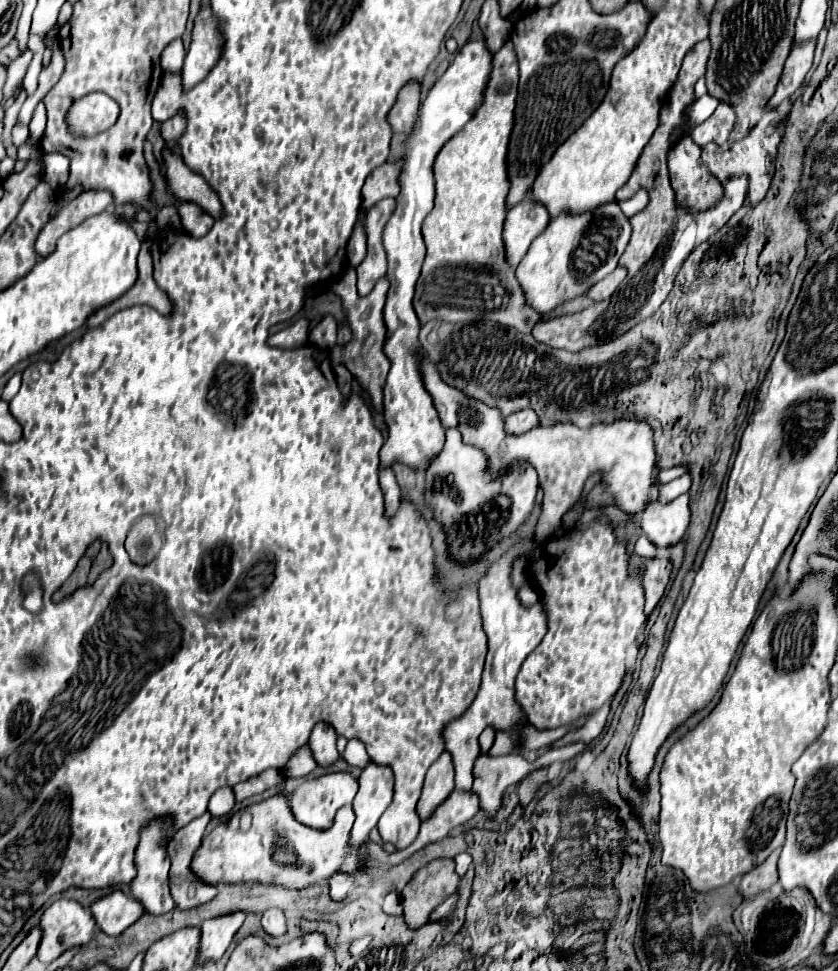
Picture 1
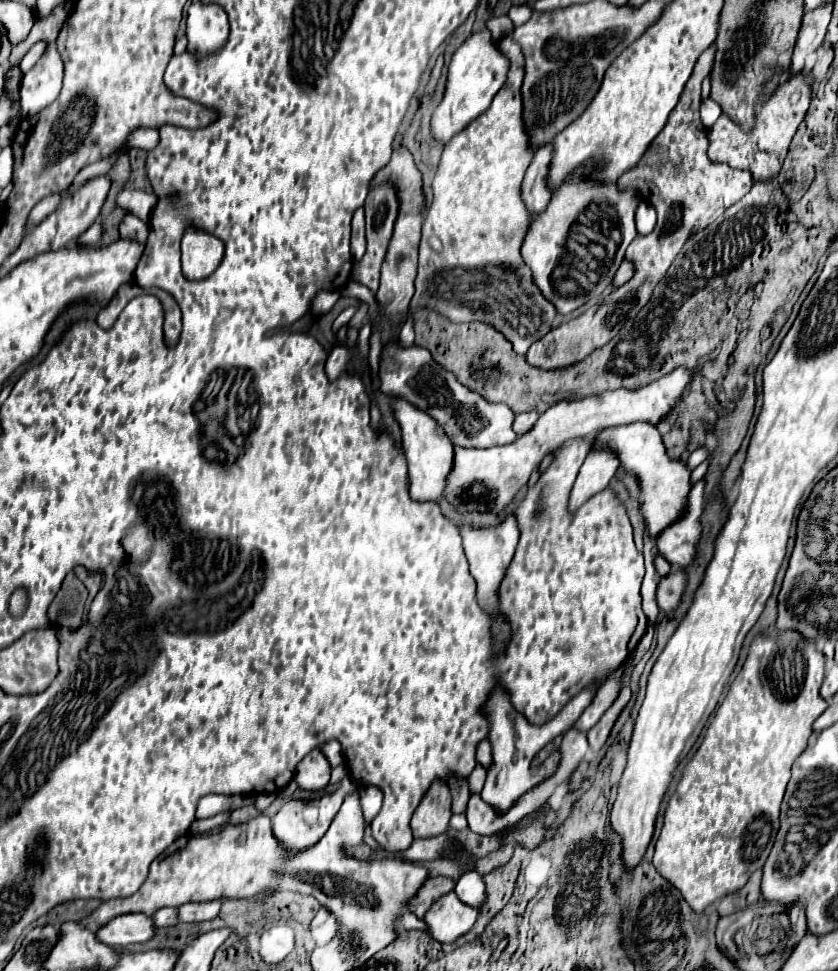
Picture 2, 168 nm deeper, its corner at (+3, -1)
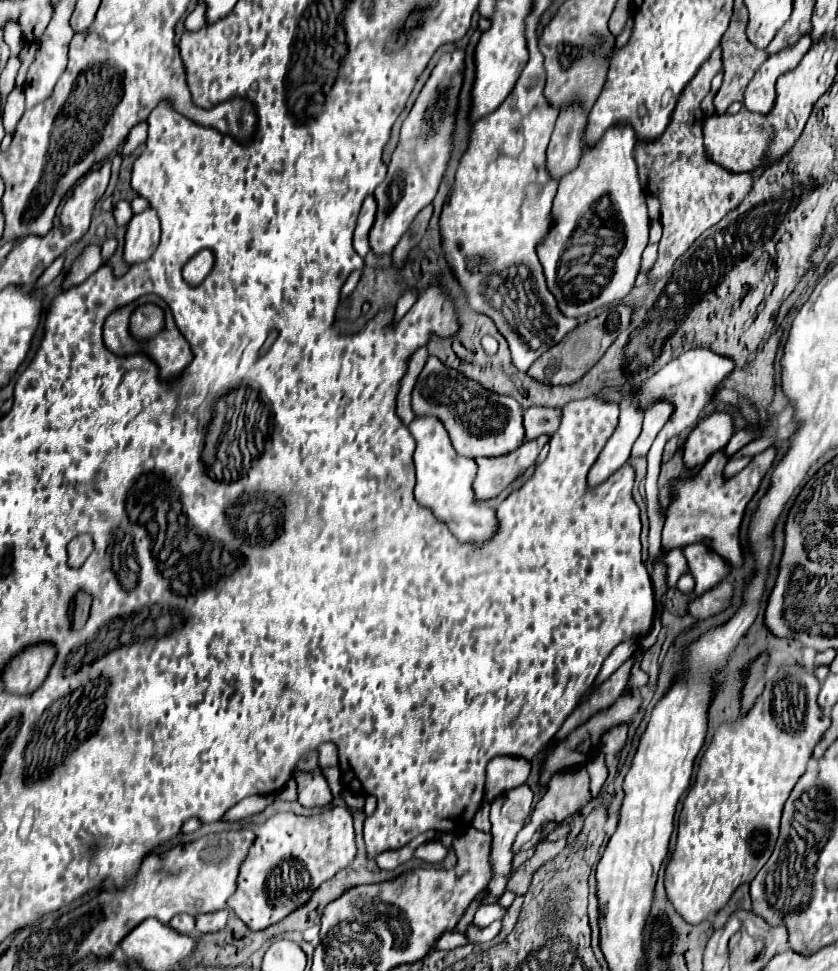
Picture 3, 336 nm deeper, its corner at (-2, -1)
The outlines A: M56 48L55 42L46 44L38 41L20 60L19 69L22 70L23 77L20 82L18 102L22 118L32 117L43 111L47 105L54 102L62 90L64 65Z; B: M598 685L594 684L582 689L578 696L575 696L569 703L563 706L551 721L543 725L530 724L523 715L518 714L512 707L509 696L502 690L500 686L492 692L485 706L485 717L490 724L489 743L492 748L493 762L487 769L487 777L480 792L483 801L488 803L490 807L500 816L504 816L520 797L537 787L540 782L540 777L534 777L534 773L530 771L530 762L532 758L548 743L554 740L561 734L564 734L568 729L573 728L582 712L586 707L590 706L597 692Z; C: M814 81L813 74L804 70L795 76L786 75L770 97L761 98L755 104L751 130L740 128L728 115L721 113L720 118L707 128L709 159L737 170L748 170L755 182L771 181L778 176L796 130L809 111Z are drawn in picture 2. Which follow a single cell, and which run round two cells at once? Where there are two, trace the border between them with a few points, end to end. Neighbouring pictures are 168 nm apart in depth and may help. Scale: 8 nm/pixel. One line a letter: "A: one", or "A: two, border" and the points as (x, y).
A: two, border (47, 44), (37, 61), (23, 74)
B: one
C: one

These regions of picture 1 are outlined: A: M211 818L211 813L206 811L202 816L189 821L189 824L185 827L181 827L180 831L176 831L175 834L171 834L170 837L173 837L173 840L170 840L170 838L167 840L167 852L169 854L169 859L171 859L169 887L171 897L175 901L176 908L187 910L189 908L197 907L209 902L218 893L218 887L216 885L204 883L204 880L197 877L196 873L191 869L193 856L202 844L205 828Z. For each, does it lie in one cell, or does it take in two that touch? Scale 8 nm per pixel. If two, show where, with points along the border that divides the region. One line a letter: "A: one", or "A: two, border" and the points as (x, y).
A: one

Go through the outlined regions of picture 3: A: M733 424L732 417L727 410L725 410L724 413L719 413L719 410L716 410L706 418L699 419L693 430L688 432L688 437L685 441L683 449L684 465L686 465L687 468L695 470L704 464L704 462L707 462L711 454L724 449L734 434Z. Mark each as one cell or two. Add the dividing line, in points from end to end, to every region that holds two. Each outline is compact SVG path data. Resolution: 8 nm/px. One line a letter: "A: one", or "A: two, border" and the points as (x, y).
A: one

